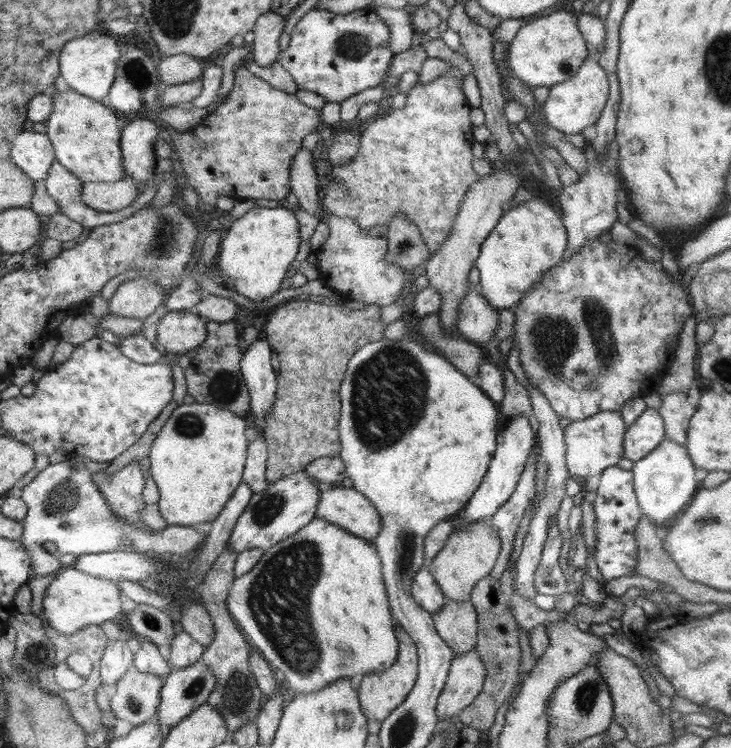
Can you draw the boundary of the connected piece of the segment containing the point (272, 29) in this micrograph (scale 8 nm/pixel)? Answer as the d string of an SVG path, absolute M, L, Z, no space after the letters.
M268 11L266 14L258 17L256 26L253 28L253 56L250 56L250 59L255 64L264 68L275 69L281 53L278 47L278 40L280 40L280 34L282 34L285 27L285 21L285 17L272 11Z

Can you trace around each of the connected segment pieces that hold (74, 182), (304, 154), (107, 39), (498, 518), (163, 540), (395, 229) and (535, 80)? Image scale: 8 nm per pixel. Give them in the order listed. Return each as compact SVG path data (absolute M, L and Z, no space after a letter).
M56 160L52 163L47 177L43 181L47 193L52 196L52 200L56 201L58 207L60 207L59 213L81 224L83 228L91 230L130 217L128 207L122 211L100 213L83 204L80 200L83 182Z
M300 148L291 164L290 192L296 196L299 206L304 211L310 213L312 217L316 217L320 207L320 196L318 195L318 178L313 162L312 153Z
M88 33L64 43L59 56L59 74L78 94L105 103L116 78L120 57L120 48L112 36Z
M536 447L528 457L528 462L525 464L521 477L515 486L514 492L510 498L491 516L488 523L497 530L497 535L500 539L500 553L490 577L500 579L504 573L504 568L508 565L510 553L513 552L514 538L520 520L524 518L526 508L530 506L532 498L536 494L536 468L540 462L539 450Z
M68 460L50 463L44 470L29 482L21 494L21 499L26 503L27 515L22 520L23 536L20 538L23 546L30 552L36 547L49 547L58 555L72 554L78 557L84 554L98 554L100 552L115 552L132 549L138 553L146 554L148 551L159 556L186 555L204 546L207 535L191 526L168 525L160 531L144 532L135 524L119 518L110 510L104 495L92 480L91 472L85 468L72 468Z
M398 213L389 222L387 251L384 260L397 264L402 270L415 272L432 253L422 240L418 227L408 217Z
M569 7L554 10L522 26L509 43L508 50L509 68L530 88L550 88L570 80L587 56L587 42L578 28L576 13Z

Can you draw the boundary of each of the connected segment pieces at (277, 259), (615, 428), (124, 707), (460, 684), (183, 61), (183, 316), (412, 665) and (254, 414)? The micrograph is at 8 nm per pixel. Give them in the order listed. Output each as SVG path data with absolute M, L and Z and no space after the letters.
M252 208L235 220L221 239L215 270L238 294L260 302L274 296L294 262L301 242L299 222L286 208Z
M597 412L594 416L584 417L584 420L570 421L563 431L566 443L566 468L570 475L583 477L598 477L610 466L617 465L623 456L623 438L627 426L619 412Z
M131 667L114 685L116 694L109 699L115 717L134 726L150 721L157 713L164 681L165 678Z
M474 648L452 660L446 684L436 705L439 721L460 716L482 691L486 669L479 654Z
M177 54L163 56L157 66L161 86L175 86L193 82L203 74L193 56Z
M167 311L157 325L158 343L170 353L198 349L207 337L206 321L192 311Z
M394 623L394 630L396 633L396 638L398 639L398 656L396 657L396 662L387 668L384 672L369 672L365 677L362 678L362 683L358 689L358 698L361 709L363 710L364 716L367 720L386 720L390 713L406 700L414 683L416 683L416 678L418 674L418 653L417 646L415 642L410 638L410 635L403 630L403 628L396 627L397 624Z
M258 336L257 341L242 354L240 361L243 381L250 397L249 425L262 428L262 432L277 394L277 372L270 363L272 352L268 342Z

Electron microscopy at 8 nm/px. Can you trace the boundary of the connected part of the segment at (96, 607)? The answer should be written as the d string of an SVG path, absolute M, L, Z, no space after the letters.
M69 566L54 575L54 581L48 586L41 608L52 629L62 634L74 634L88 625L101 626L106 621L118 620L123 612L120 595L118 584L86 575Z

